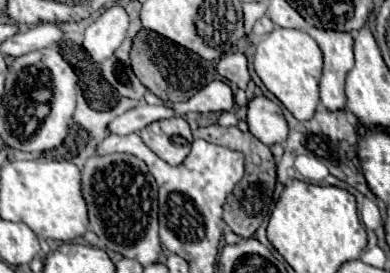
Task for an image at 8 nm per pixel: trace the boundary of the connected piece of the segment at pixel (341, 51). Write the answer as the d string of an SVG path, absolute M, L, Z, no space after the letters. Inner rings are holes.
M309 26L307 34L323 52L323 76L319 82L321 104L329 110L341 110L345 106L345 74L353 68L351 32Z

